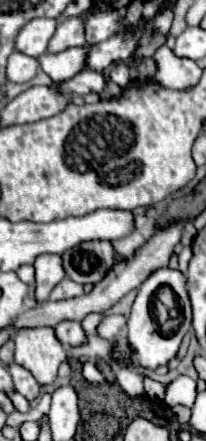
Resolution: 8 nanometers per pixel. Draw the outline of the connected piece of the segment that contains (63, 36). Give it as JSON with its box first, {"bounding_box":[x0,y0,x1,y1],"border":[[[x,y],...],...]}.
{"bounding_box":[46,16,86,54],"border":[[[74,16],[74,18],[68,18],[62,24],[58,24],[54,36],[48,42],[46,52],[48,54],[58,54],[58,52],[64,52],[68,48],[84,46],[84,44],[86,44],[86,40],[84,40],[82,20],[80,20],[80,16]]]}

